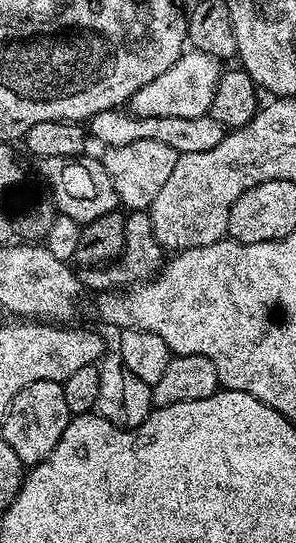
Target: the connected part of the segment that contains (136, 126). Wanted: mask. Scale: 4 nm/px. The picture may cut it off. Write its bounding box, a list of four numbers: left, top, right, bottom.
[88,109,226,154]

